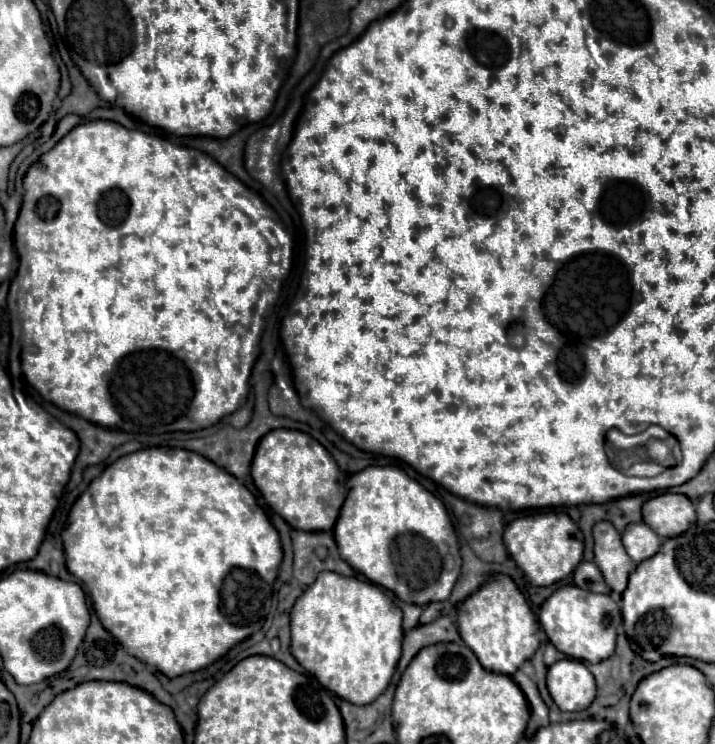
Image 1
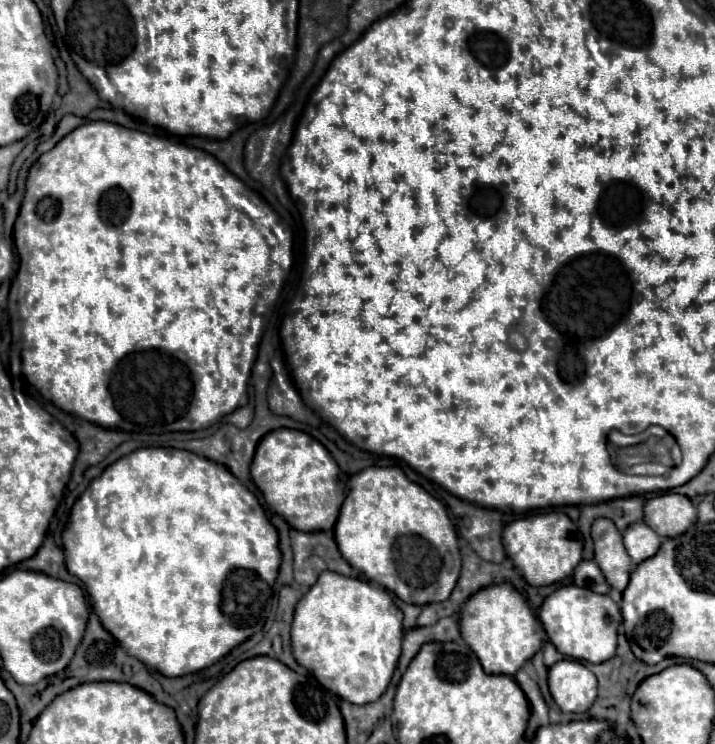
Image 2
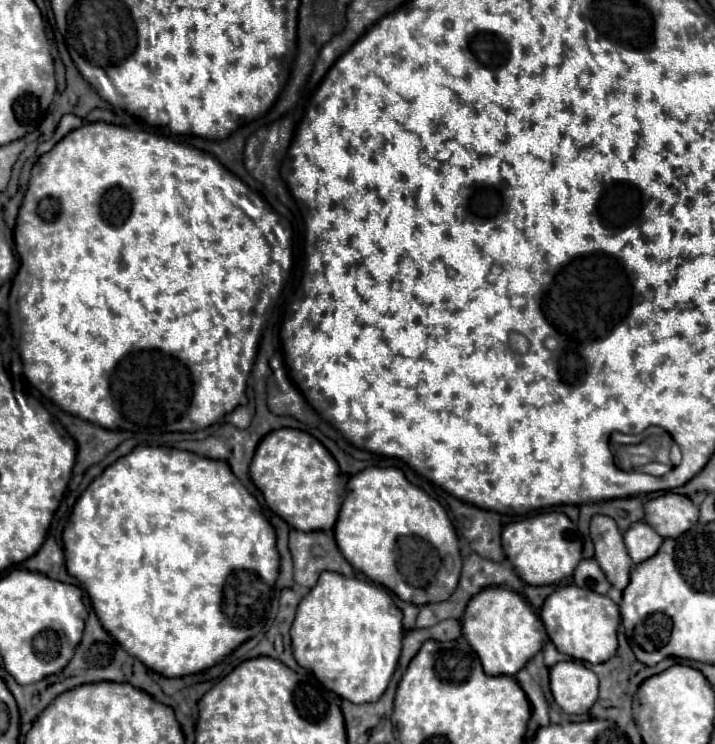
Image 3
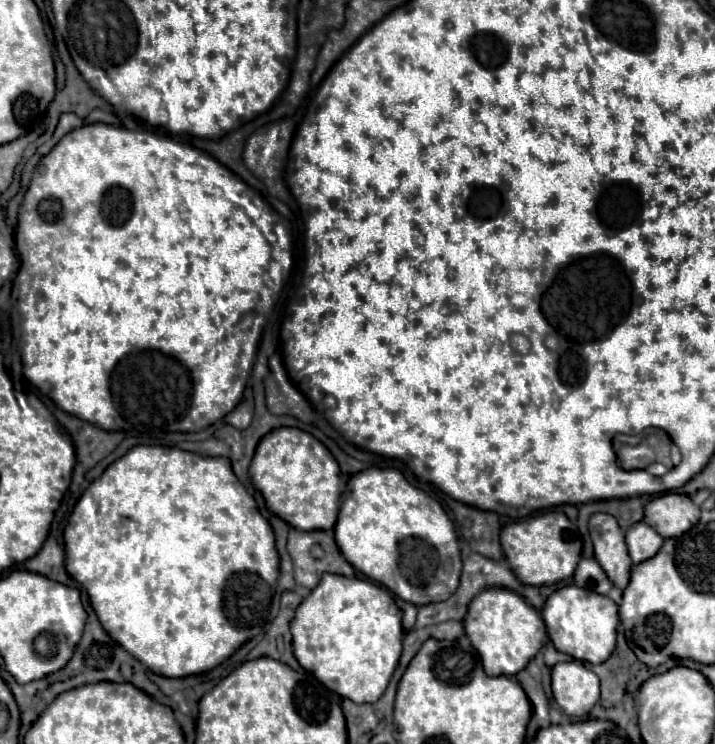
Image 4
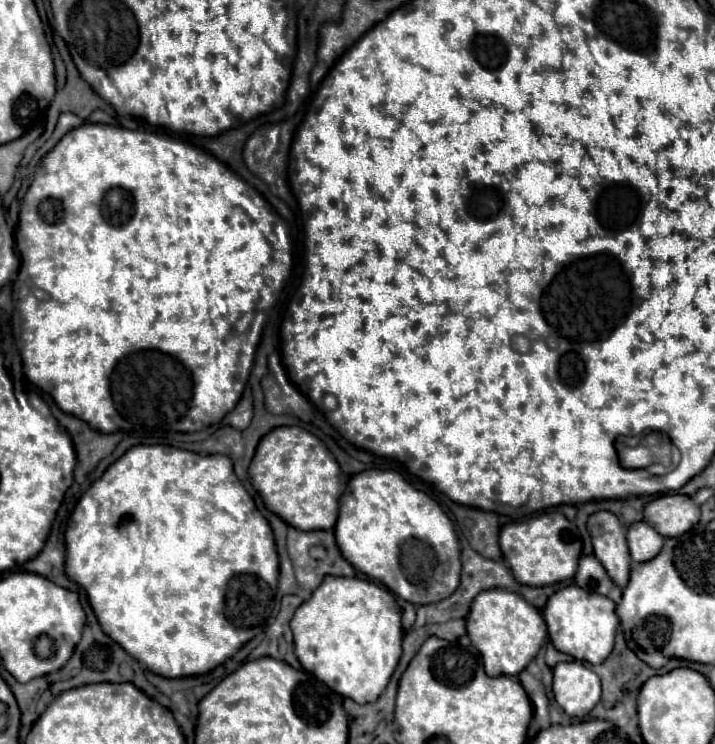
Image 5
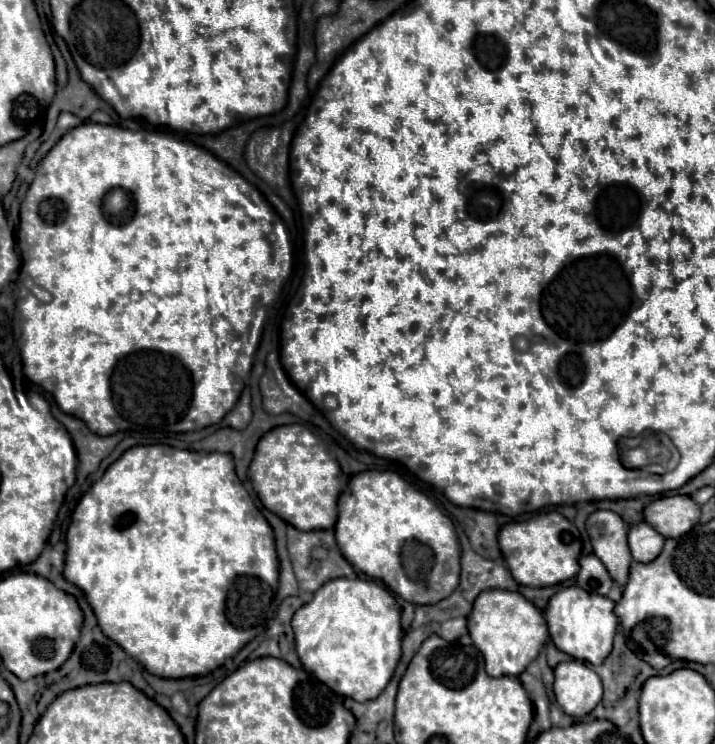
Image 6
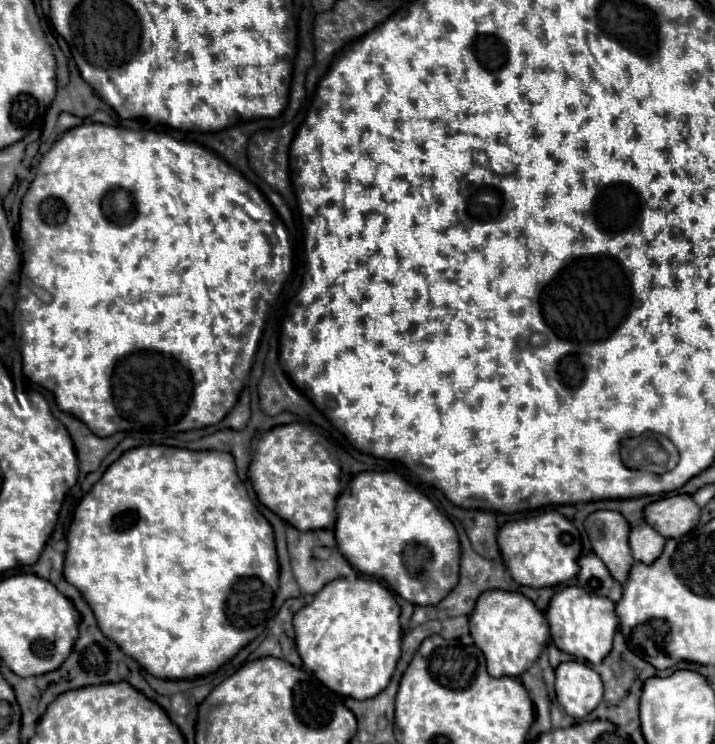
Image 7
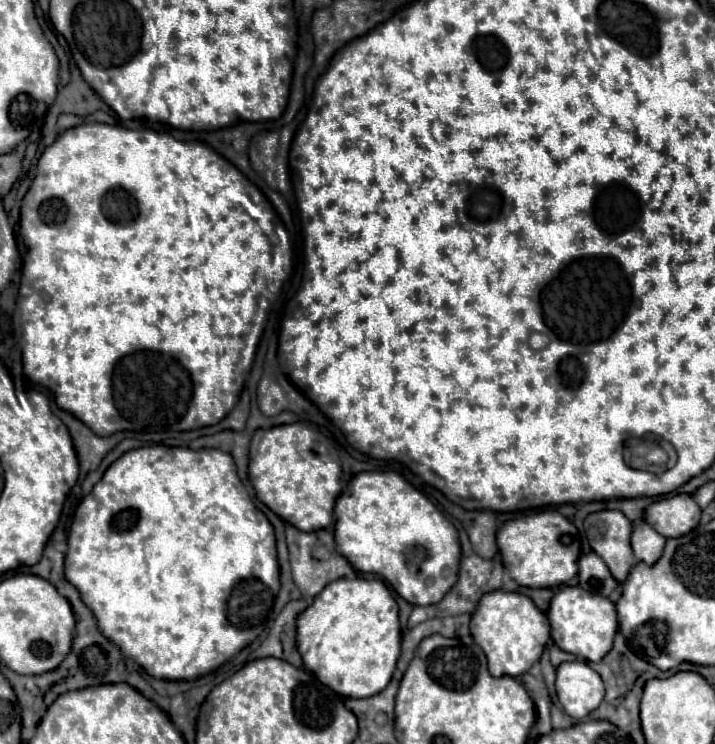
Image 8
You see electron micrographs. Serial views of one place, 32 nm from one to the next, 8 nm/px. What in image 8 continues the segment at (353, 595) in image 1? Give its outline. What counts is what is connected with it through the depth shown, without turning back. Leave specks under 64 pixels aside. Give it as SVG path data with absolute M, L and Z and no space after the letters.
M378 578L334 580L298 616L298 652L304 668L324 686L350 698L368 698L382 692L400 656L398 604Z

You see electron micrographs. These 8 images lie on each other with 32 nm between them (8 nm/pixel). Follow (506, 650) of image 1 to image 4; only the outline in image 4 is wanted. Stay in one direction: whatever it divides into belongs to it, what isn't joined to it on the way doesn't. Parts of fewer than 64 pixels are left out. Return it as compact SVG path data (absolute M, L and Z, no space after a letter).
M488 588L468 606L466 636L478 650L488 676L514 676L526 668L546 640L546 624L536 608L506 588Z

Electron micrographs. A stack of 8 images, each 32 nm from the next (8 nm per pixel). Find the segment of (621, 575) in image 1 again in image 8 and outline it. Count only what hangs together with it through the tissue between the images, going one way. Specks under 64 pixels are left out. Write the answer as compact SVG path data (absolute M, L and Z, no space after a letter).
M602 510L584 520L584 532L592 550L608 564L612 576L624 582L636 564L630 546L632 522L620 510Z

